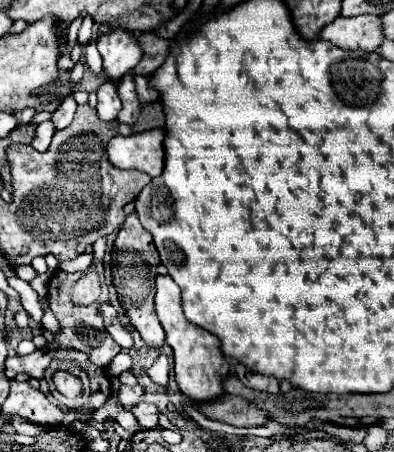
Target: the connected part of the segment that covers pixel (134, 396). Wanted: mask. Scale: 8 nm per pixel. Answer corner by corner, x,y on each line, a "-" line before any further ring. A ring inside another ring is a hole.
122,385
120,389
118,389
118,393
114,393
114,395
110,395
110,401
116,401
116,403
120,403
120,405
124,405
124,407
132,407
136,401
138,401
138,397
142,395
142,387
126,387
126,385

